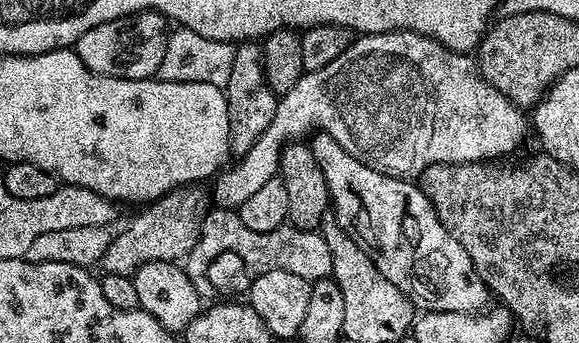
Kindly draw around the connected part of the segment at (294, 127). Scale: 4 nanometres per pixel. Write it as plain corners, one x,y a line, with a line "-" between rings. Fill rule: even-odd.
415,32
362,34
355,38
348,50
344,50
344,54
340,54
340,58
328,62
324,70
303,72
300,82
280,97
276,118
268,122
268,130
260,134
252,150
234,162
238,164
223,167
213,177
212,200
219,208
238,209
255,190
260,190
260,186
279,175
282,149
315,130
336,138
352,158
364,162
364,166
372,166
372,170
380,170
380,174
417,178
433,164
497,161
497,156
512,151
525,138
526,128
528,132
527,113
504,98
496,86
482,77
473,55
454,52
436,42
434,37

